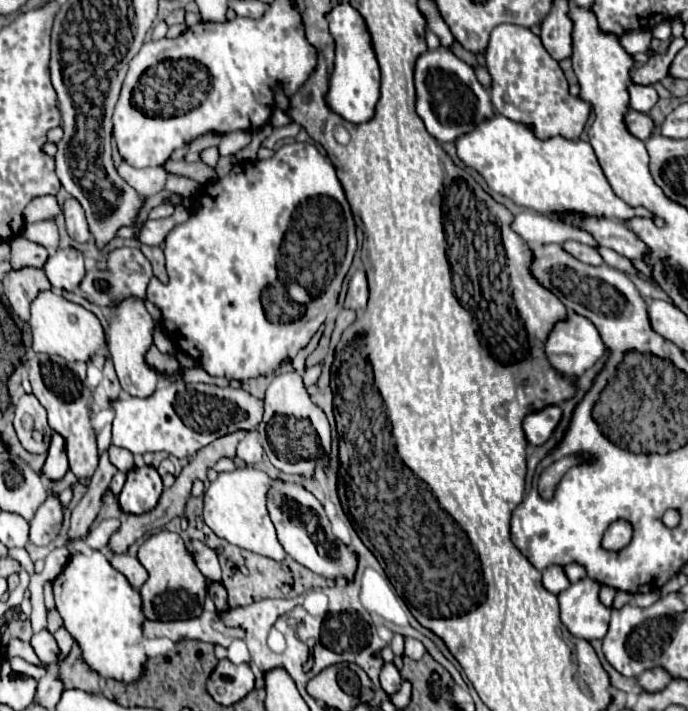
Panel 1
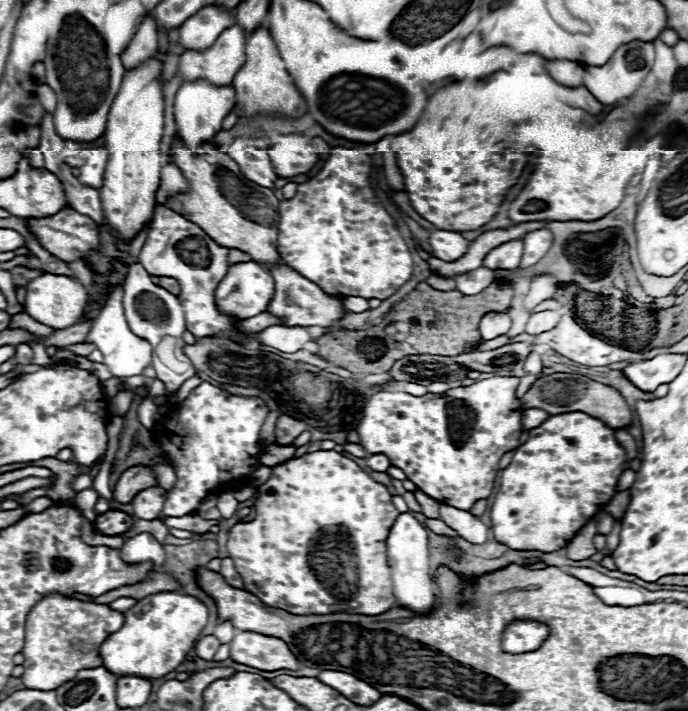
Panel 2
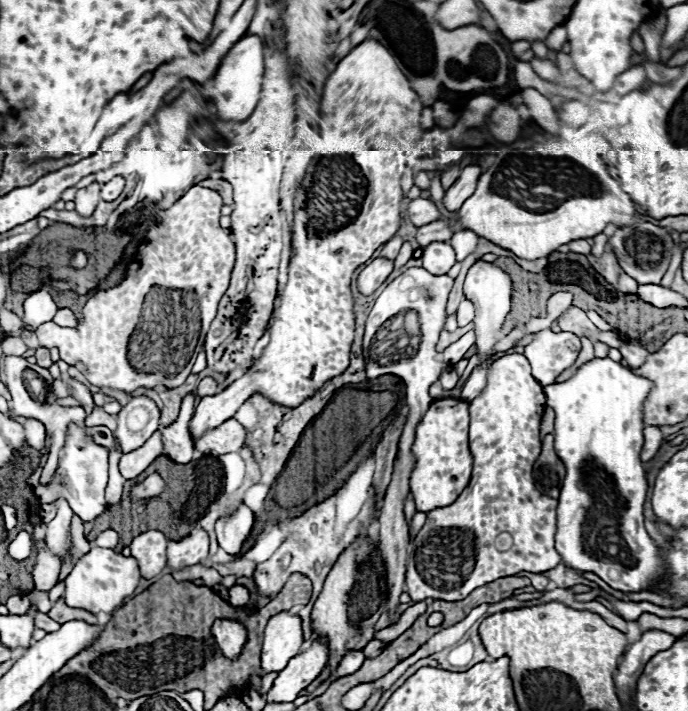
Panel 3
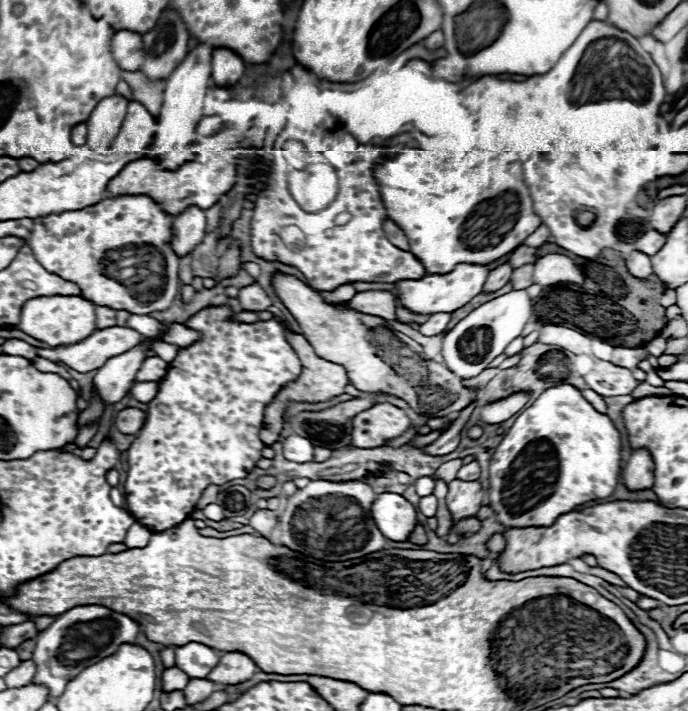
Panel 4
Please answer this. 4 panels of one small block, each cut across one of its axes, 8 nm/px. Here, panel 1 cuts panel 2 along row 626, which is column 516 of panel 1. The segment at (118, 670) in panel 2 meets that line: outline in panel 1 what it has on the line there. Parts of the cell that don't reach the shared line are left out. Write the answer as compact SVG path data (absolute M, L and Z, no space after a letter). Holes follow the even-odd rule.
M494 114L490 120L482 120L470 134L456 138L454 144L458 158L466 166L478 170L494 192L512 198L518 206L532 208L540 214L582 212L586 216L614 216L618 220L650 216L648 210L628 206L610 190L592 146L584 140L568 140L562 136L542 140L530 124Z

